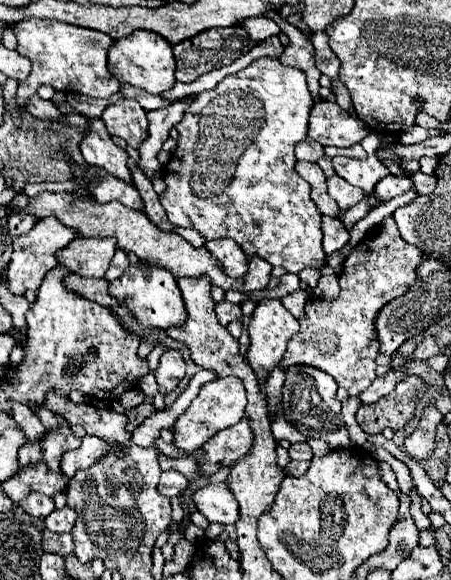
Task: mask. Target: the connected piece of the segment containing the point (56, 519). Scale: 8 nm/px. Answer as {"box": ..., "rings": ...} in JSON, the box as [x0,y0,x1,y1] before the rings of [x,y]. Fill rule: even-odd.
{"box":[45,507,77,533],"rings":[[[63,507],[63,509],[55,509],[49,517],[45,517],[47,523],[45,527],[49,531],[55,531],[55,533],[63,533],[63,531],[71,531],[73,525],[75,525],[75,519],[77,519],[77,513],[71,509],[71,507]]]}

